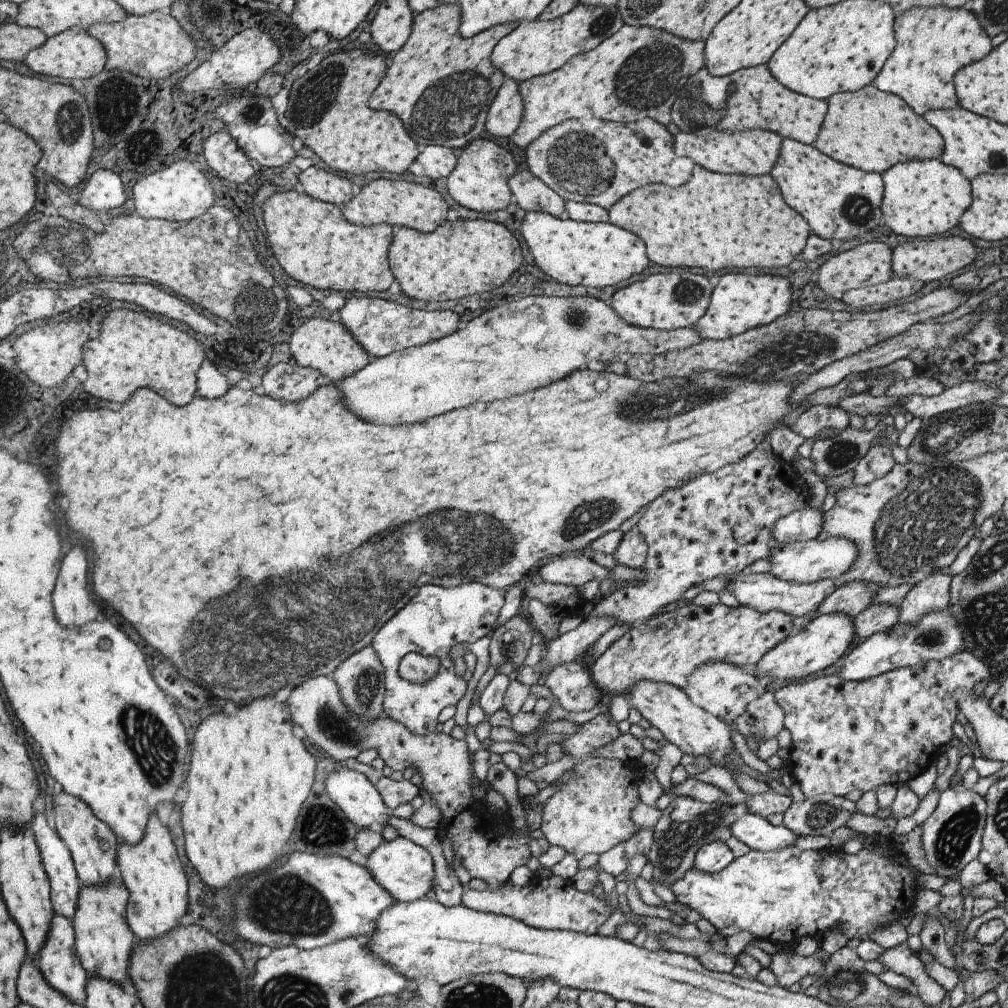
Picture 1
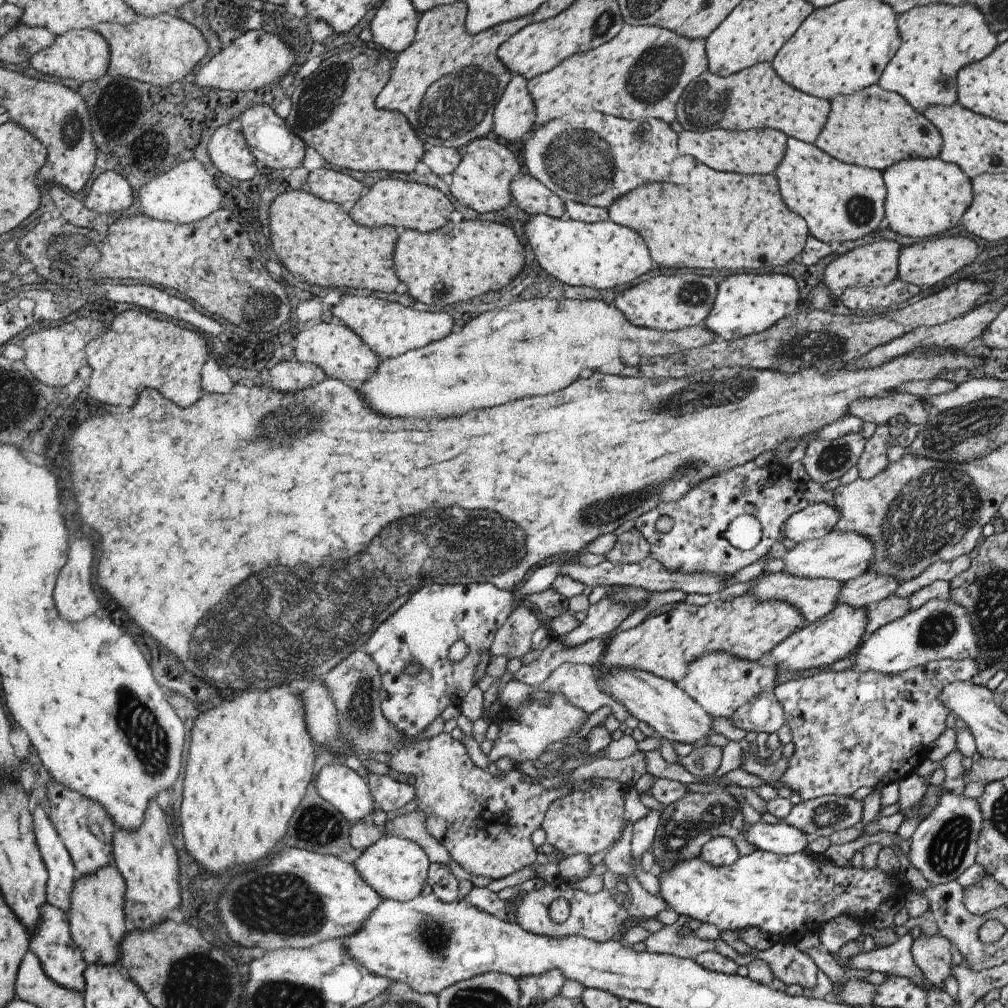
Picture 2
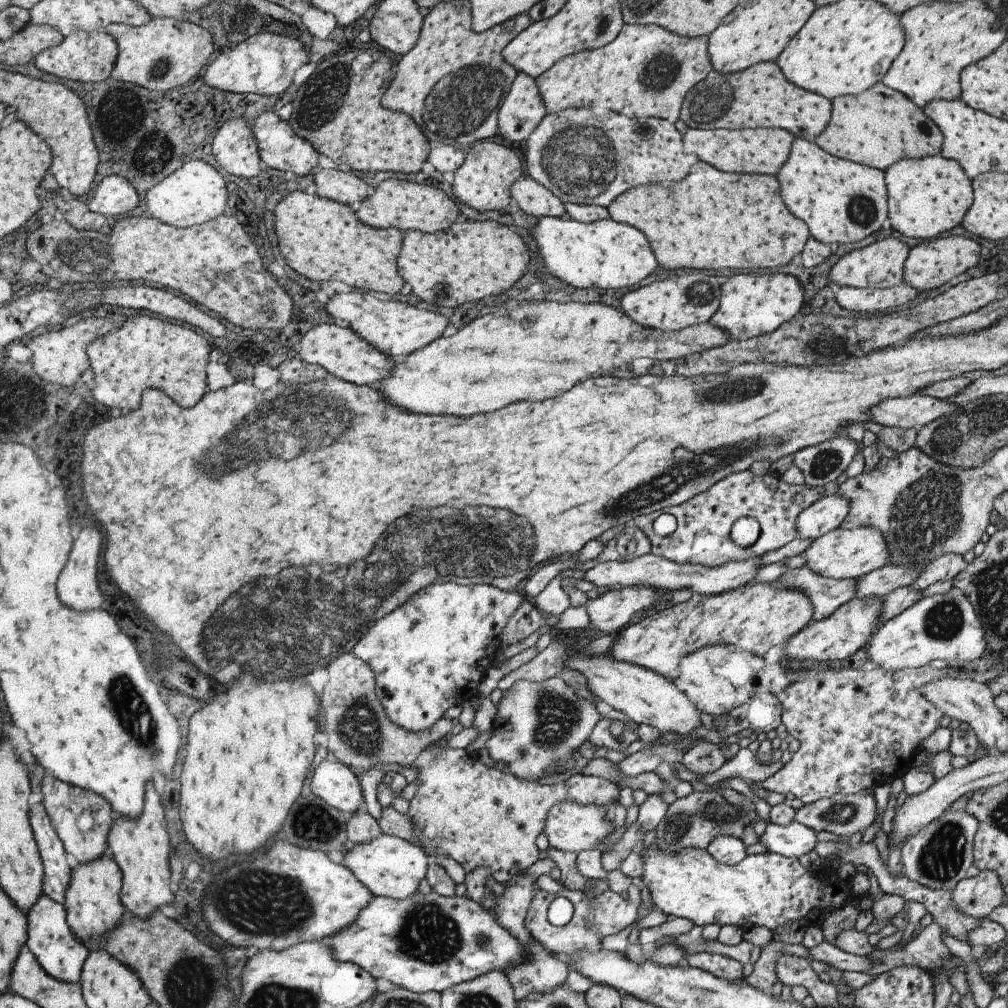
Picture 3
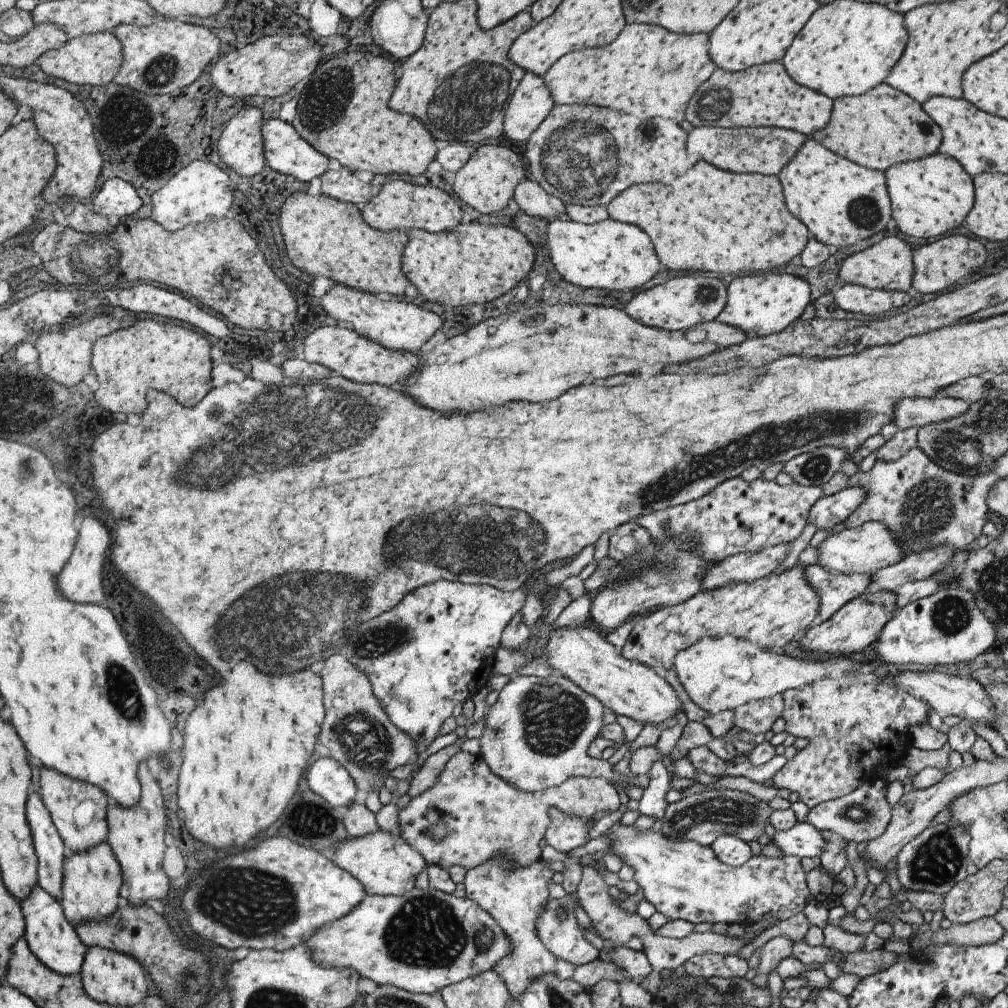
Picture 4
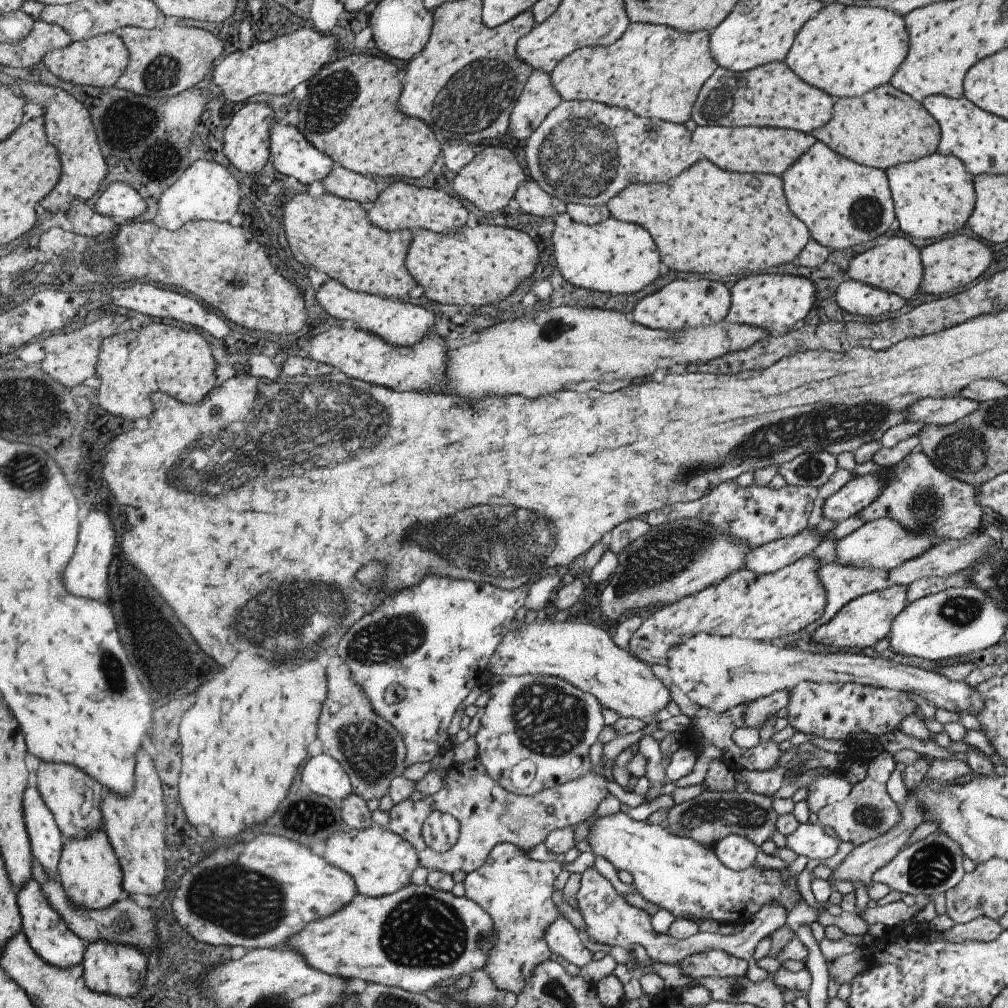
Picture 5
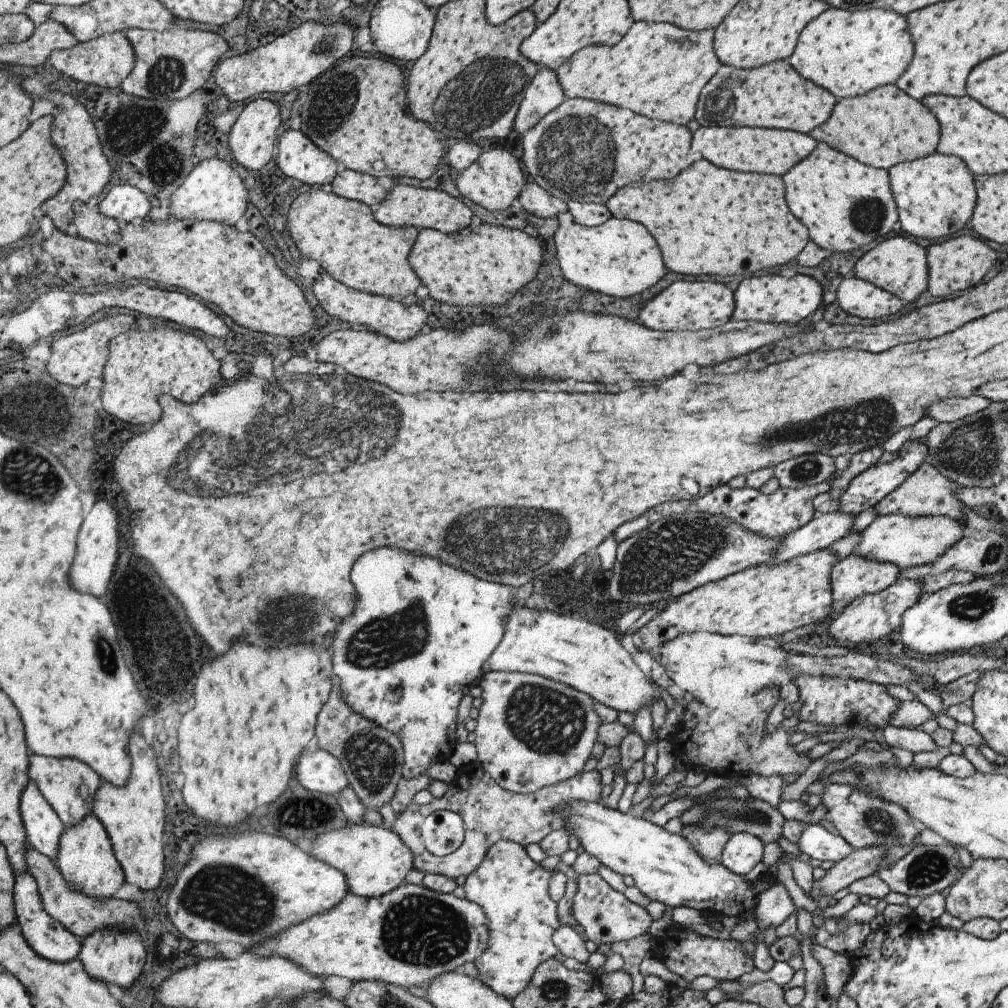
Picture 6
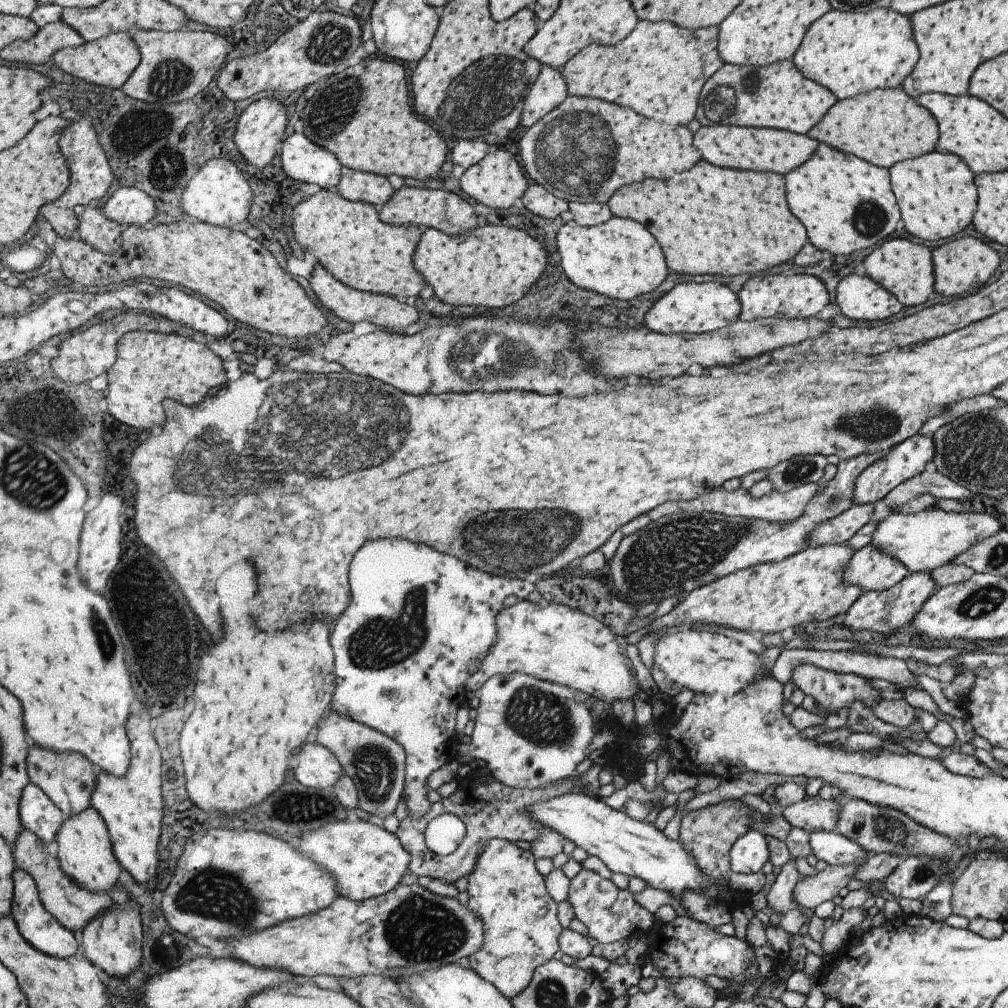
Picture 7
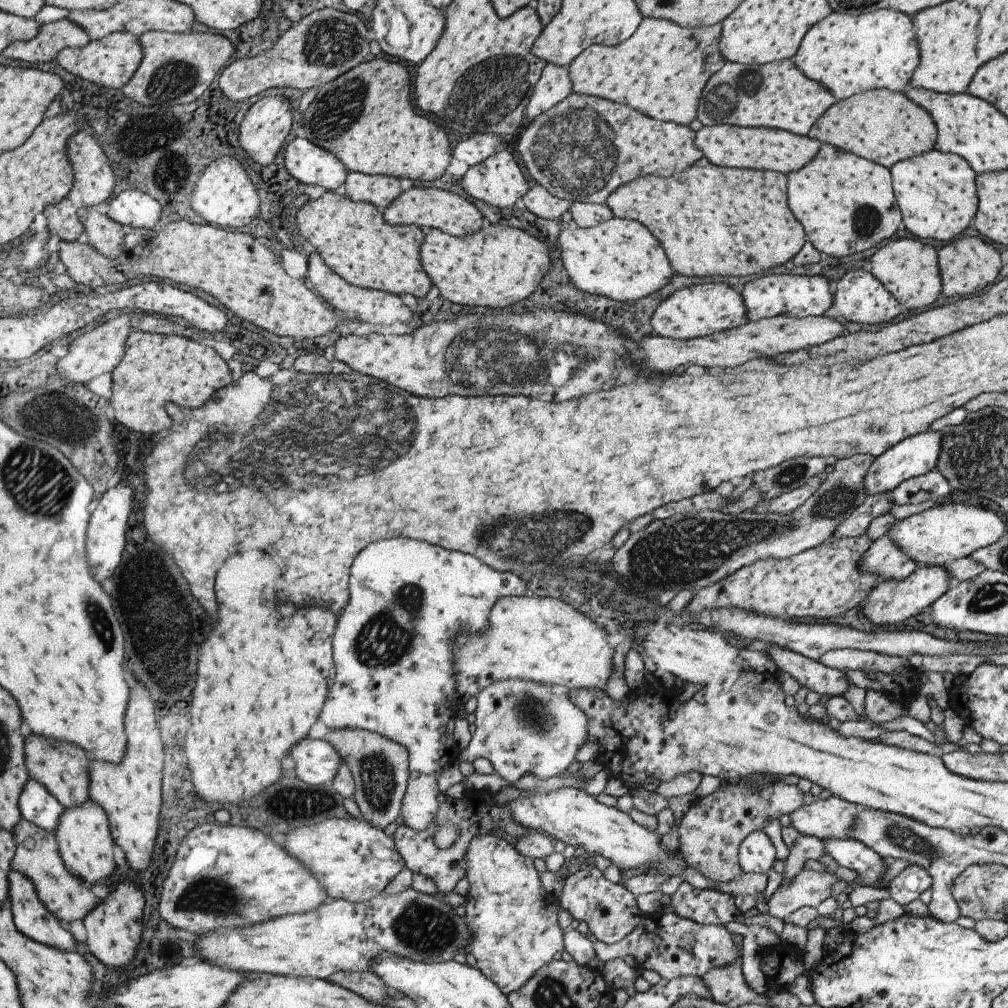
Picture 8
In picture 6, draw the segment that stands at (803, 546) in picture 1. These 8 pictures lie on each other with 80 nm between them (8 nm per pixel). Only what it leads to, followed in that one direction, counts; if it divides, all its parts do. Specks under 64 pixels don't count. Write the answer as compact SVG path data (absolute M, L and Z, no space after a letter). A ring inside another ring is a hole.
M879 515L861 532L861 540L851 553L894 564L901 570L933 563L967 533L961 523L943 515Z

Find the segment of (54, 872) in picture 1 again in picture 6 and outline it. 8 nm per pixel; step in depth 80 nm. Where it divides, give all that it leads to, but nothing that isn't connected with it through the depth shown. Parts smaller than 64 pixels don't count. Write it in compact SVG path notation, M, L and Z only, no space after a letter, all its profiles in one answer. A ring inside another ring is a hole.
M30 782L26 786L21 807L29 844L55 861L66 824L49 804L37 783Z

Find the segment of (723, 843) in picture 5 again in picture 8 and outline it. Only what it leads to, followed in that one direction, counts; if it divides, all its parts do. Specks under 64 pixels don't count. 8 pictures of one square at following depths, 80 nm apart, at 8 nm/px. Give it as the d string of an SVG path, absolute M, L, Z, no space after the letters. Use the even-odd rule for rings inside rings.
M762 831L745 836L737 848L737 864L742 873L766 874L775 862L775 848Z

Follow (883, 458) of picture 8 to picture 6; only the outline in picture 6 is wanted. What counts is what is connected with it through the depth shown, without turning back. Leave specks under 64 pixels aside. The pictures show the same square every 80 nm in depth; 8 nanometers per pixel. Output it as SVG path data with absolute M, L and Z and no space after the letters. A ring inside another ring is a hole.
M913 439L903 442L890 461L877 461L869 468L862 470L854 476L843 494L832 505L832 509L843 511L850 515L857 515L862 510L873 508L886 494L895 490L908 476L911 476L921 466L927 456L925 442L920 439Z

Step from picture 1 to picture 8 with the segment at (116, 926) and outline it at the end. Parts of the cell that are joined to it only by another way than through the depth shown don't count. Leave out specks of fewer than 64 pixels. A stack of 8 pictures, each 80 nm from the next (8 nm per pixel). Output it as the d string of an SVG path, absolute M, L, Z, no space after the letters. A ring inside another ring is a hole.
M87 799L83 804L68 808L55 830L58 838L62 857L66 867L81 880L90 882L101 882L109 878L115 868L115 846L114 833L110 825L110 818L103 805L95 799Z

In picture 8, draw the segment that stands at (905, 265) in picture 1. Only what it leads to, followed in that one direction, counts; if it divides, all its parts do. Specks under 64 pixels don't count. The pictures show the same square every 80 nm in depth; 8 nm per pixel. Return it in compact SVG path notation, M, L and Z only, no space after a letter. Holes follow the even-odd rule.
M961 236L949 244L944 244L936 252L936 259L941 281L940 293L943 296L969 296L981 292L994 282L1001 268L1000 254L992 244L974 236Z

